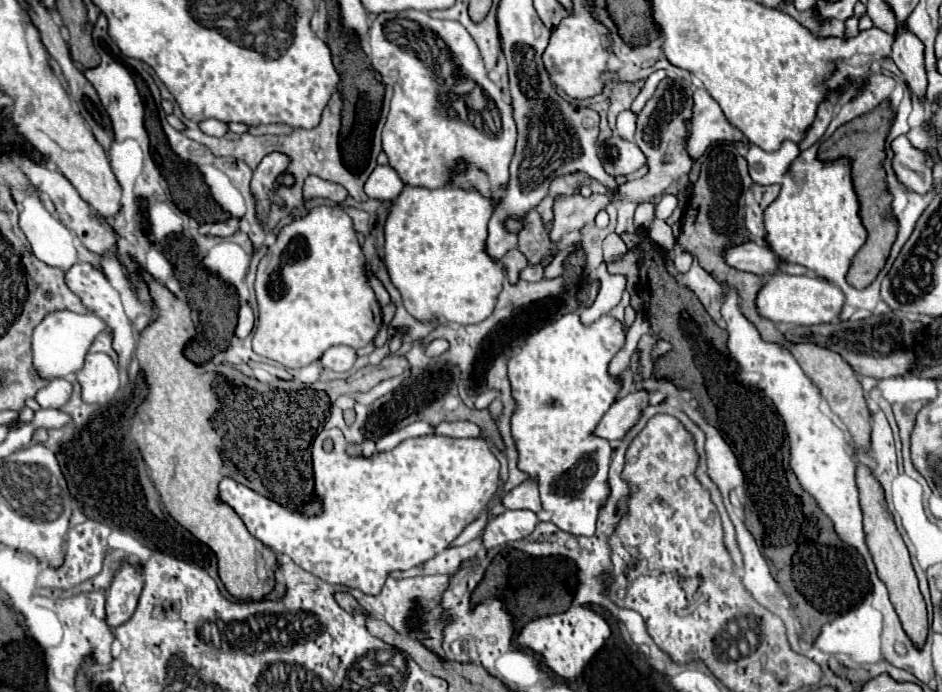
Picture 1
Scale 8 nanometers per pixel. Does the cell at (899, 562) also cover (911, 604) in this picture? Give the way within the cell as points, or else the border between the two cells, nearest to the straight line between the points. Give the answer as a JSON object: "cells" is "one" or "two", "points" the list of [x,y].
{"cells":"one","points":[[898,584]]}

